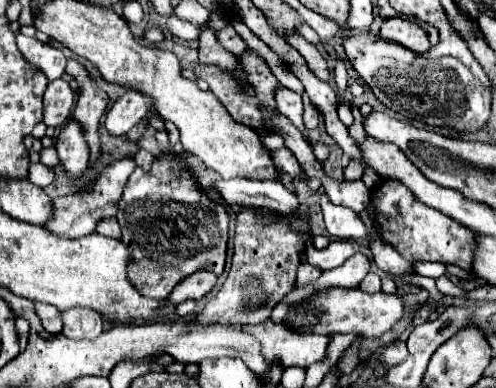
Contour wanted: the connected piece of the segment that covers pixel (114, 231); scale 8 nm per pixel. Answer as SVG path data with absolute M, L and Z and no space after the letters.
M104 218L102 222L98 222L98 224L96 224L96 232L100 232L102 236L120 238L120 226L118 226L116 218Z

